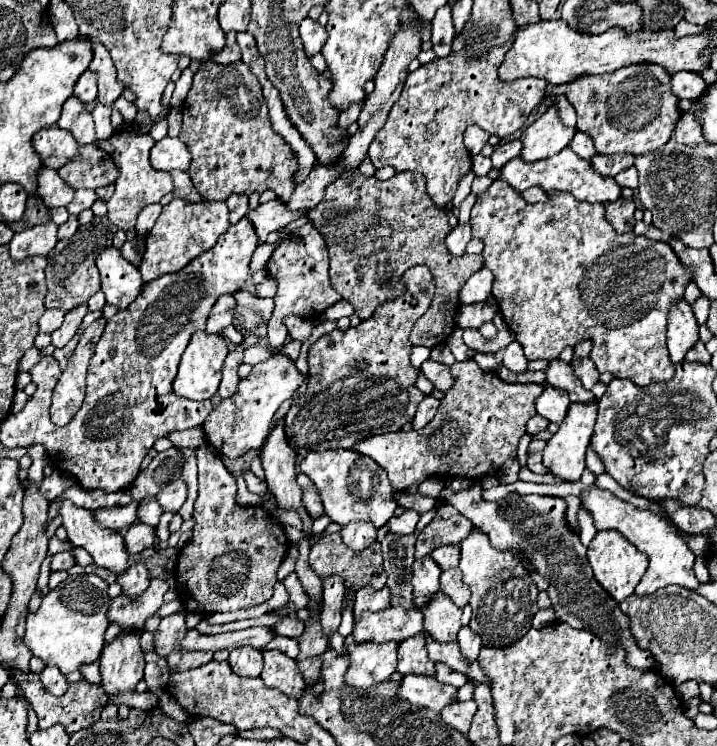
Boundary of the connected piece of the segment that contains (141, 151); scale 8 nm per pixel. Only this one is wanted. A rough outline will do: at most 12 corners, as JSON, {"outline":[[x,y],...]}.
{"outline":[[127,124],[99,146],[121,176],[109,220],[135,228],[137,214],[175,184],[149,164],[151,134]]}

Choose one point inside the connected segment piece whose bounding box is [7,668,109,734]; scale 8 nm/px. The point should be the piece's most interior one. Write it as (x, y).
(81, 706)

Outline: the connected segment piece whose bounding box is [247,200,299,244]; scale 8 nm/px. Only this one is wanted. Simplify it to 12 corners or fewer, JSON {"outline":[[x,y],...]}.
{"outline":[[269,200],[247,218],[255,226],[259,244],[269,232],[297,220],[281,200]]}

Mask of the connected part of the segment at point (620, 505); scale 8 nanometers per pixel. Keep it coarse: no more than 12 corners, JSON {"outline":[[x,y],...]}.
{"outline":[[609,490],[581,492],[595,528],[617,530],[649,570],[637,596],[699,586],[695,554],[669,524]]}

